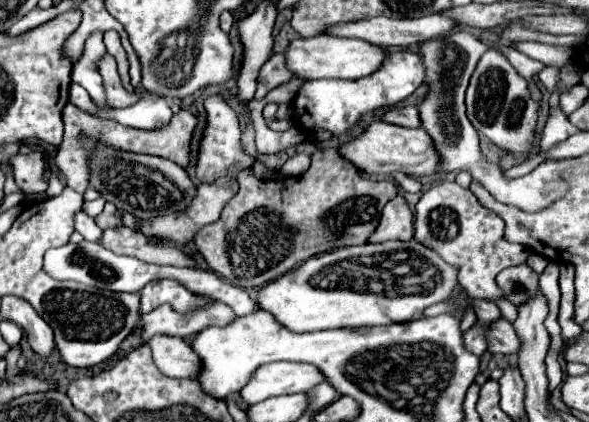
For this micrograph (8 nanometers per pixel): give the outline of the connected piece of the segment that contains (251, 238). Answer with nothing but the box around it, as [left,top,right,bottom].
[195,149,397,289]

